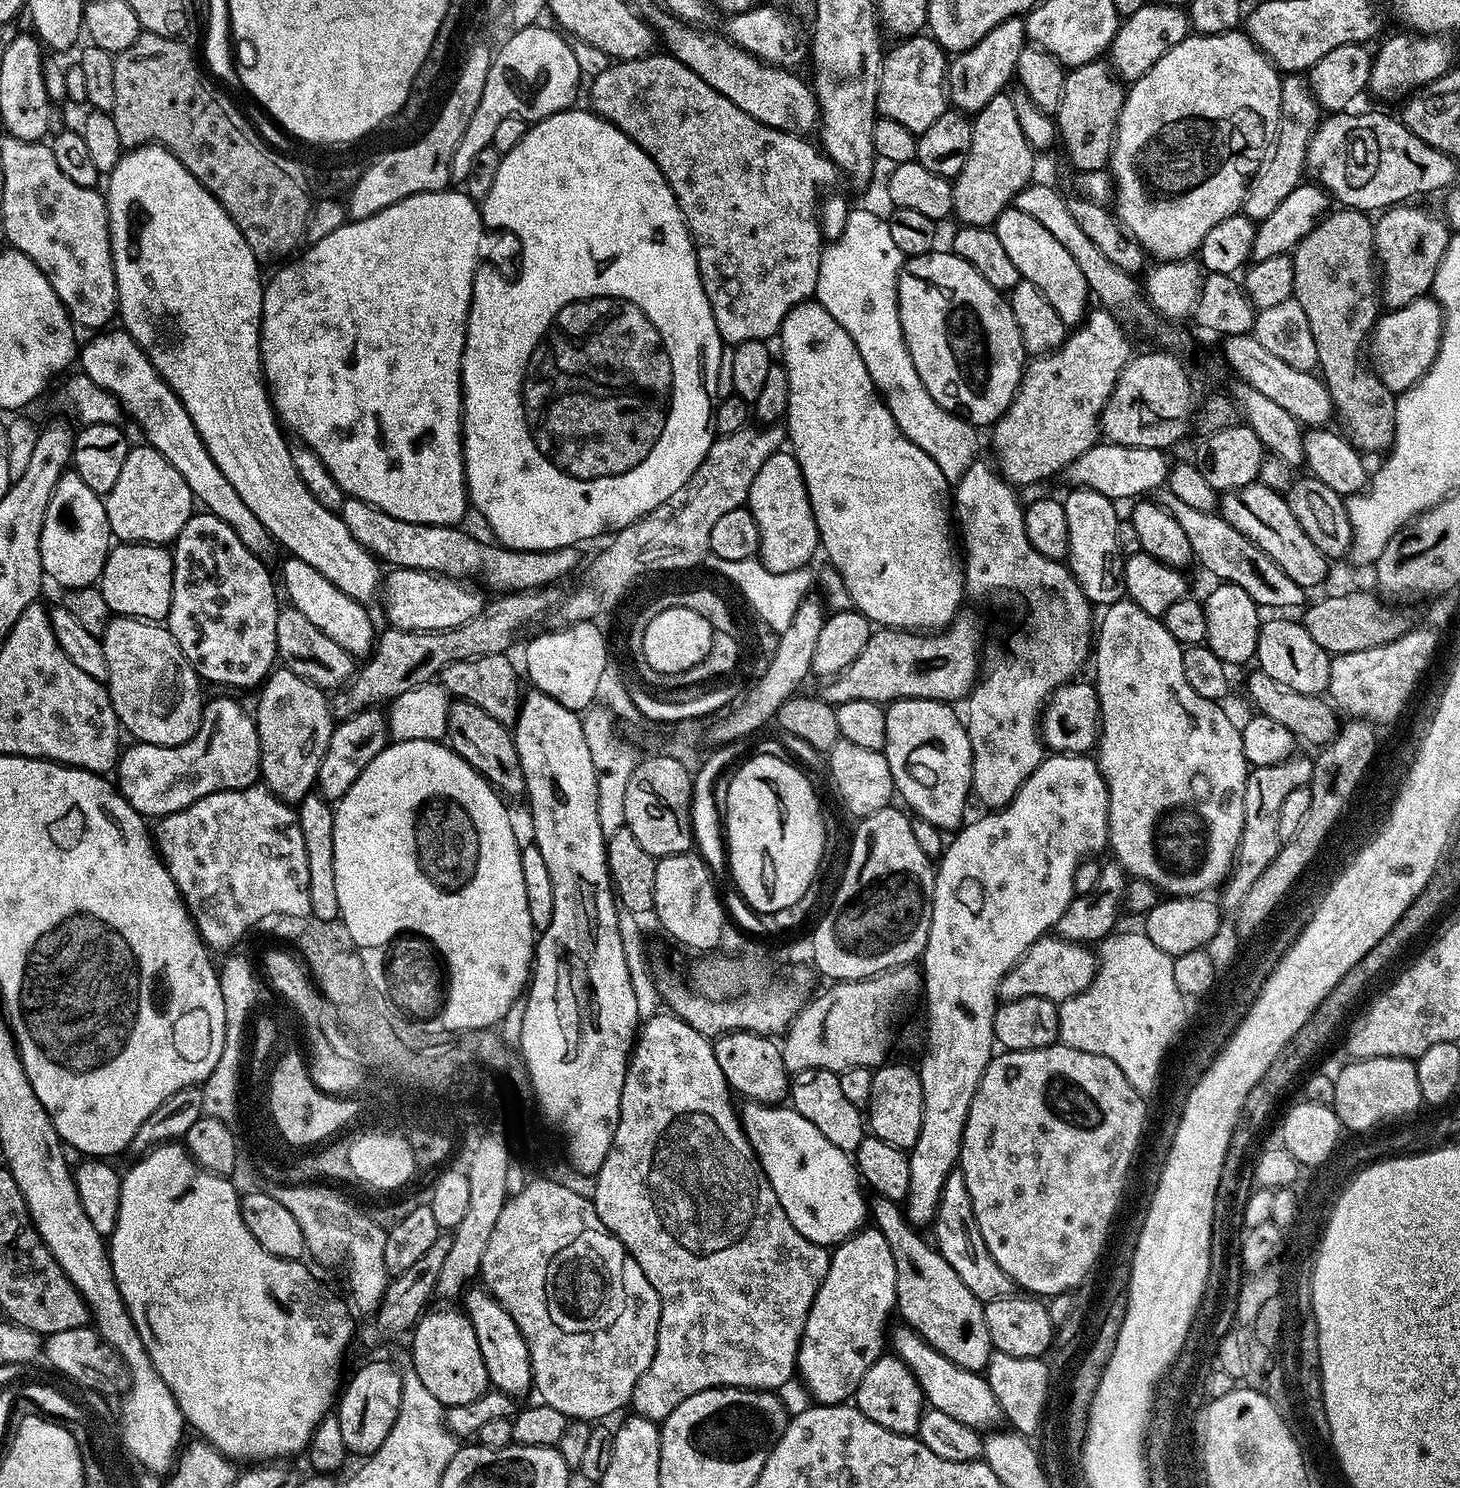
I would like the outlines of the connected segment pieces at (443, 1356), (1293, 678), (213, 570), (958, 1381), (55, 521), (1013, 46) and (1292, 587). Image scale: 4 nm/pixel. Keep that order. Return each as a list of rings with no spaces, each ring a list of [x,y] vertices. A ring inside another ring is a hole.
[[[440,1306],[437,1312],[425,1311],[411,1329],[412,1360],[410,1366],[422,1378],[426,1390],[445,1406],[474,1402],[490,1385],[482,1354],[478,1350],[478,1338],[474,1338],[474,1326],[463,1311],[455,1312],[452,1306]]]
[[[1265,619],[1260,625],[1260,633],[1258,634],[1258,646],[1254,657],[1259,671],[1270,674],[1270,678],[1275,678],[1278,682],[1290,686],[1290,690],[1298,690],[1298,694],[1310,694],[1311,696],[1319,696],[1327,693],[1328,679],[1330,678],[1330,656],[1329,653],[1322,650],[1322,646],[1318,646],[1318,642],[1314,642],[1314,638],[1310,638],[1310,634],[1306,634],[1303,623],[1292,620],[1268,620]]]
[[[205,510],[197,511],[188,521],[186,526],[182,526],[182,530],[176,535],[174,547],[171,549],[172,554],[172,597],[170,598],[170,610],[166,627],[168,632],[174,638],[174,642],[182,650],[185,658],[192,663],[192,668],[201,681],[212,684],[229,684],[232,688],[252,688],[263,685],[267,675],[272,671],[277,663],[278,657],[276,654],[276,627],[278,626],[278,614],[280,613],[281,605],[276,604],[276,592],[278,596],[278,588],[274,583],[274,576],[268,573],[269,566],[263,559],[257,557],[254,553],[242,544],[241,538],[235,533],[222,518],[218,518],[212,512]]]
[[[899,1327],[891,1329],[891,1351],[902,1362],[906,1362],[930,1407],[934,1410],[942,1410],[942,1414],[954,1418],[954,1422],[962,1422],[962,1426],[970,1426],[977,1430],[995,1429],[999,1425],[996,1423],[1001,1423],[1002,1413],[998,1398],[994,1398],[994,1390],[990,1390],[988,1385],[987,1375],[971,1372],[950,1362],[950,1358],[938,1354],[938,1350],[927,1344],[913,1328]]]
[[[74,470],[64,472],[58,486],[54,486],[54,494],[46,506],[46,518],[42,522],[40,553],[45,577],[51,583],[53,580],[54,583],[61,584],[61,589],[64,590],[95,585],[104,569],[109,547],[110,533],[102,497],[94,490],[90,490],[90,486],[86,486],[86,482],[82,482],[82,478]]]
[[[1013,18],[994,26],[994,30],[990,30],[990,34],[986,34],[986,38],[979,40],[970,50],[955,53],[948,66],[946,81],[951,107],[965,114],[981,112],[990,98],[1001,95],[1009,87],[1008,79],[1011,81],[1015,77],[1018,54],[1022,54],[1024,47],[1024,21]]]
[[[1167,490],[1159,493],[1158,502],[1174,514],[1189,539],[1193,559],[1216,577],[1214,579],[1241,586],[1260,608],[1300,608],[1307,603],[1307,591],[1298,586],[1265,551],[1255,546],[1245,535],[1239,534],[1219,513],[1200,511]]]

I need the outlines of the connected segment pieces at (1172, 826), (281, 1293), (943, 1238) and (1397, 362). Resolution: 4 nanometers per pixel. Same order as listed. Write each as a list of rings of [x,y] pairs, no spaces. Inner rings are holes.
[[[1122,599],[1103,609],[1104,617],[1099,617],[1098,631],[1094,636],[1094,664],[1096,660],[1096,693],[1100,703],[1100,739],[1094,752],[1094,759],[1100,765],[1104,781],[1108,783],[1108,848],[1113,852],[1115,863],[1124,869],[1129,877],[1150,882],[1165,897],[1204,896],[1207,888],[1219,889],[1232,871],[1232,862],[1236,859],[1236,847],[1242,838],[1244,825],[1244,799],[1246,798],[1246,782],[1250,765],[1242,754],[1242,738],[1240,728],[1214,700],[1202,698],[1202,694],[1194,694],[1190,682],[1186,682],[1186,674],[1182,670],[1182,654],[1184,648],[1166,630],[1163,619],[1146,614],[1142,606],[1130,599]]]
[[[169,1142],[169,1143],[166,1143],[166,1144],[160,1144],[160,1145],[158,1145],[158,1147],[156,1147],[156,1148],[153,1148],[153,1149],[152,1149],[152,1151],[150,1151],[150,1152],[145,1152],[145,1153],[143,1153],[143,1155],[141,1155],[141,1156],[140,1156],[140,1157],[139,1157],[139,1159],[137,1159],[137,1160],[140,1160],[140,1161],[138,1161],[138,1162],[137,1162],[137,1164],[136,1164],[136,1165],[134,1165],[134,1166],[133,1166],[133,1168],[132,1168],[132,1169],[130,1169],[130,1170],[129,1170],[129,1172],[128,1172],[128,1173],[127,1173],[127,1172],[126,1172],[126,1171],[125,1171],[125,1172],[124,1172],[124,1173],[123,1173],[123,1176],[122,1176],[122,1179],[121,1179],[121,1181],[120,1181],[120,1209],[119,1209],[119,1210],[118,1210],[118,1222],[117,1222],[117,1223],[116,1223],[116,1225],[115,1225],[115,1226],[114,1226],[114,1230],[113,1230],[113,1231],[112,1231],[112,1235],[111,1235],[111,1237],[110,1237],[110,1255],[111,1255],[111,1257],[112,1257],[112,1269],[113,1269],[113,1270],[114,1270],[114,1278],[115,1278],[115,1279],[116,1279],[116,1281],[117,1281],[117,1282],[118,1282],[118,1290],[119,1290],[119,1291],[120,1291],[120,1293],[121,1293],[121,1294],[122,1294],[122,1298],[123,1298],[123,1299],[124,1299],[124,1304],[125,1304],[125,1306],[127,1306],[127,1308],[128,1308],[128,1313],[130,1313],[130,1315],[132,1315],[132,1321],[133,1321],[133,1322],[134,1322],[134,1326],[135,1326],[135,1327],[136,1327],[136,1329],[137,1329],[137,1330],[138,1330],[138,1334],[142,1334],[142,1342],[143,1342],[143,1343],[144,1343],[144,1345],[145,1345],[145,1346],[146,1346],[146,1350],[147,1350],[147,1351],[148,1351],[148,1353],[149,1353],[149,1354],[150,1354],[150,1358],[151,1358],[151,1359],[152,1359],[152,1361],[153,1361],[153,1362],[154,1362],[154,1370],[158,1370],[158,1374],[162,1374],[162,1382],[166,1382],[166,1386],[170,1386],[170,1394],[174,1394],[174,1398],[175,1398],[175,1399],[176,1399],[176,1401],[177,1401],[177,1402],[178,1402],[178,1406],[179,1406],[179,1407],[180,1407],[180,1409],[181,1409],[181,1410],[182,1410],[182,1414],[183,1414],[183,1415],[184,1415],[184,1419],[185,1419],[185,1421],[186,1421],[186,1424],[187,1424],[187,1427],[188,1427],[188,1428],[189,1428],[189,1429],[191,1429],[191,1431],[192,1431],[192,1428],[193,1428],[193,1430],[194,1430],[194,1431],[196,1431],[196,1432],[193,1432],[193,1433],[196,1433],[196,1434],[199,1434],[199,1435],[200,1435],[200,1436],[201,1436],[201,1437],[203,1437],[203,1439],[205,1439],[205,1440],[207,1440],[207,1441],[208,1441],[208,1443],[210,1443],[210,1444],[212,1444],[212,1445],[214,1445],[214,1446],[215,1446],[215,1447],[216,1447],[216,1449],[218,1449],[218,1450],[219,1450],[219,1451],[220,1451],[220,1453],[222,1453],[222,1455],[224,1455],[224,1456],[226,1456],[226,1457],[228,1457],[228,1459],[229,1459],[229,1460],[231,1460],[231,1461],[233,1461],[233,1462],[241,1462],[241,1461],[240,1461],[240,1460],[252,1460],[252,1461],[248,1461],[248,1462],[276,1462],[276,1461],[279,1461],[279,1460],[280,1460],[280,1459],[281,1459],[281,1458],[292,1458],[292,1457],[288,1457],[288,1456],[296,1456],[296,1455],[298,1455],[298,1454],[299,1454],[299,1452],[300,1452],[300,1455],[301,1455],[301,1453],[303,1453],[303,1452],[304,1452],[304,1451],[305,1451],[305,1449],[307,1449],[307,1446],[308,1446],[308,1443],[309,1443],[309,1442],[310,1442],[310,1438],[311,1438],[311,1437],[312,1437],[312,1435],[313,1435],[313,1434],[314,1434],[314,1430],[315,1430],[315,1429],[316,1429],[316,1427],[317,1427],[317,1426],[318,1426],[318,1422],[319,1422],[319,1421],[320,1421],[320,1420],[321,1420],[321,1418],[323,1418],[323,1416],[326,1416],[326,1415],[329,1415],[329,1413],[331,1413],[331,1412],[332,1412],[332,1411],[333,1411],[333,1408],[334,1408],[334,1405],[335,1405],[335,1404],[336,1404],[336,1403],[337,1403],[337,1400],[338,1400],[338,1393],[339,1393],[339,1392],[340,1392],[340,1391],[341,1391],[341,1388],[342,1388],[342,1376],[341,1376],[341,1380],[340,1380],[340,1367],[342,1367],[342,1366],[343,1366],[343,1364],[344,1364],[344,1355],[346,1355],[346,1354],[347,1354],[347,1352],[348,1352],[348,1347],[350,1347],[350,1346],[351,1346],[351,1344],[352,1344],[352,1340],[353,1340],[353,1344],[354,1344],[354,1337],[355,1337],[355,1336],[356,1336],[356,1335],[357,1335],[357,1332],[358,1332],[358,1324],[355,1324],[355,1322],[354,1322],[354,1321],[352,1321],[352,1312],[353,1312],[353,1309],[352,1309],[352,1308],[351,1308],[351,1307],[350,1307],[350,1304],[349,1304],[349,1301],[348,1301],[348,1300],[347,1300],[347,1299],[345,1299],[345,1297],[344,1297],[344,1296],[343,1296],[343,1295],[341,1295],[341,1296],[342,1296],[342,1297],[340,1297],[340,1296],[335,1296],[335,1294],[334,1294],[334,1293],[332,1293],[332,1292],[331,1292],[331,1290],[330,1290],[330,1289],[328,1289],[328,1288],[327,1288],[327,1286],[326,1286],[326,1285],[324,1285],[324,1284],[323,1284],[323,1282],[322,1282],[322,1281],[320,1281],[320,1280],[319,1280],[319,1278],[318,1278],[318,1277],[316,1277],[316,1276],[315,1276],[315,1274],[314,1274],[314,1273],[312,1273],[312,1272],[311,1272],[311,1270],[310,1270],[310,1269],[308,1269],[308,1268],[307,1268],[307,1266],[306,1266],[306,1265],[304,1265],[304,1262],[301,1262],[301,1261],[300,1261],[300,1260],[283,1260],[283,1259],[282,1259],[282,1258],[281,1258],[281,1257],[280,1257],[280,1256],[275,1256],[275,1255],[274,1255],[274,1254],[270,1254],[270,1250],[266,1250],[266,1249],[265,1249],[265,1248],[263,1248],[263,1246],[262,1246],[262,1245],[261,1245],[261,1244],[260,1244],[260,1243],[259,1243],[259,1242],[258,1242],[258,1238],[254,1238],[254,1234],[250,1234],[250,1230],[246,1230],[246,1226],[245,1226],[245,1225],[244,1225],[244,1223],[243,1223],[243,1222],[242,1222],[242,1210],[241,1210],[241,1209],[240,1209],[240,1198],[241,1198],[241,1193],[240,1193],[240,1192],[239,1192],[239,1191],[237,1191],[237,1192],[236,1192],[236,1188],[235,1188],[235,1186],[234,1186],[234,1185],[232,1185],[232,1184],[231,1184],[231,1183],[232,1183],[232,1182],[233,1182],[233,1181],[232,1181],[232,1180],[231,1180],[231,1179],[229,1179],[229,1177],[227,1177],[227,1176],[219,1176],[219,1175],[218,1175],[218,1174],[214,1174],[214,1173],[213,1173],[213,1172],[207,1172],[207,1170],[205,1170],[205,1169],[204,1169],[204,1167],[202,1167],[202,1166],[201,1166],[201,1165],[200,1165],[200,1164],[197,1164],[197,1162],[196,1162],[196,1160],[195,1160],[195,1158],[194,1158],[194,1157],[193,1157],[193,1156],[191,1156],[191,1155],[190,1155],[190,1154],[189,1154],[189,1152],[188,1152],[188,1150],[187,1150],[187,1148],[185,1148],[185,1147],[184,1147],[184,1145],[183,1145],[183,1143],[180,1143],[180,1142]]]
[[[957,1166],[946,1178],[946,1186],[942,1186],[942,1198],[936,1207],[935,1247],[954,1266],[954,1274],[966,1282],[966,1286],[981,1302],[997,1300],[999,1296],[1011,1296],[1014,1292],[1012,1279],[990,1258],[990,1250],[986,1250],[986,1242],[982,1242],[982,1234],[974,1223],[974,1206],[970,1202],[970,1190],[966,1190],[966,1182],[962,1170]]]
[[[1431,295],[1414,298],[1401,308],[1385,311],[1370,333],[1370,352],[1376,377],[1394,394],[1415,386],[1430,370],[1444,333],[1444,311]]]

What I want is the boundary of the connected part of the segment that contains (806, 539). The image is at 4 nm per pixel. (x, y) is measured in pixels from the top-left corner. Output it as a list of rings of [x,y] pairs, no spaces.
[[[781,450],[762,462],[762,470],[758,470],[750,486],[746,506],[754,514],[754,522],[758,522],[758,560],[766,570],[774,574],[786,574],[790,570],[807,568],[813,563],[812,555],[820,548],[820,535],[802,470],[791,451]]]

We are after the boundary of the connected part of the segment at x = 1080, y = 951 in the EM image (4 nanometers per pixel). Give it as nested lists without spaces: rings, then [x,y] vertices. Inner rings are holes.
[[[1049,934],[1043,936],[1002,978],[998,993],[1001,1001],[1018,998],[1046,998],[1063,1002],[1082,994],[1096,977],[1098,967],[1093,949],[1087,944],[1063,940],[1061,936]]]

